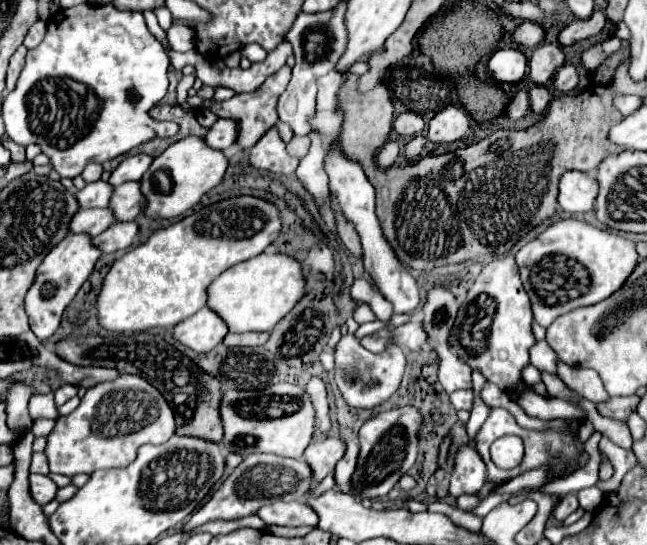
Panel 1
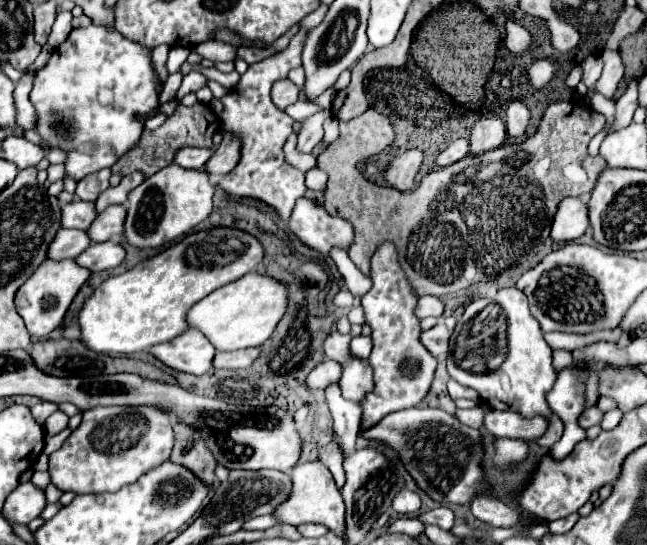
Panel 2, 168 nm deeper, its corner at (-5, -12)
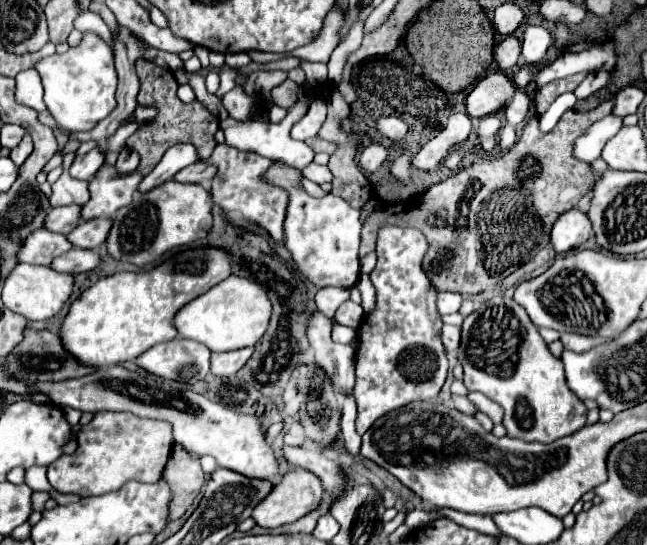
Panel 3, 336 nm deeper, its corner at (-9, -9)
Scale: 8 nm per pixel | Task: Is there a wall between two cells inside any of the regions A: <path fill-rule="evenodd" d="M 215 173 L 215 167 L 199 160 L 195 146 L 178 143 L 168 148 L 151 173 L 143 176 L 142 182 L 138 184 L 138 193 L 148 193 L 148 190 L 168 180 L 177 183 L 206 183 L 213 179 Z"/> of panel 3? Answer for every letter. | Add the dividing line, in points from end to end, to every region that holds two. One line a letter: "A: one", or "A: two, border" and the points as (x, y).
A: two, border (199, 161), (188, 164), (172, 179)

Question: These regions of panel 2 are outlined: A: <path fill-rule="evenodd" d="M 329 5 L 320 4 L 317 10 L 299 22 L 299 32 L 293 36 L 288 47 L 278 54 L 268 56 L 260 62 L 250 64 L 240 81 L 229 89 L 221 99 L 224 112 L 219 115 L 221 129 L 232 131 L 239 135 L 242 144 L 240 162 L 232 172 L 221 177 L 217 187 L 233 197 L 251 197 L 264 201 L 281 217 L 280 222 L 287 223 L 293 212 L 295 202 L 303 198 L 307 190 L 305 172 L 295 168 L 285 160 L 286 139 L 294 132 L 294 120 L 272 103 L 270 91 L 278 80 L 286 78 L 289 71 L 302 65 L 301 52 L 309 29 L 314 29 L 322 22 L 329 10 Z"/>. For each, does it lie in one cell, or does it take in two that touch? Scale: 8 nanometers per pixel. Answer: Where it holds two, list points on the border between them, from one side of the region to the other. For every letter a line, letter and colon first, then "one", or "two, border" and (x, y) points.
A: one

